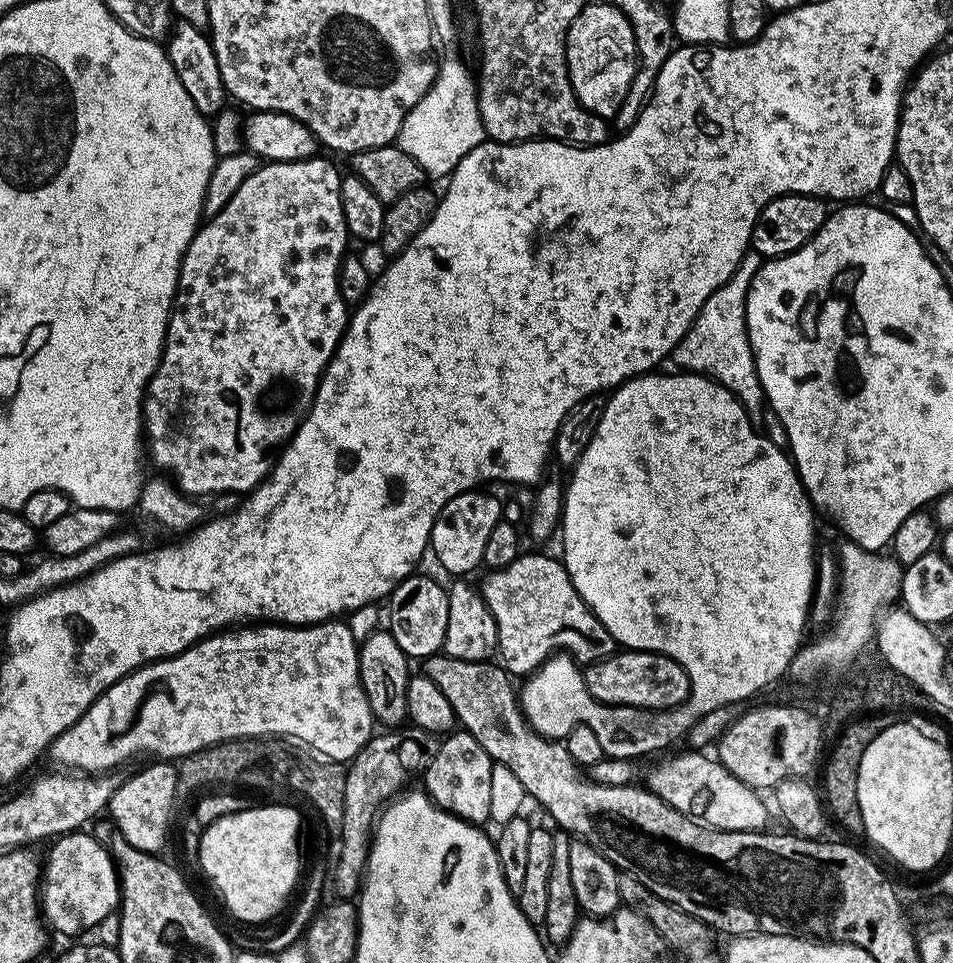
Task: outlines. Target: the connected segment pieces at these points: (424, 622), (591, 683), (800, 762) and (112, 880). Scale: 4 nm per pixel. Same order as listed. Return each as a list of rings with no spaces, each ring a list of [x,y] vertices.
[[[420,575],[405,578],[386,600],[386,631],[410,658],[437,655],[444,647],[446,621],[450,618],[448,588],[428,576]]]
[[[617,650],[605,660],[587,665],[583,673],[590,694],[602,703],[629,704],[651,710],[672,710],[677,704],[688,699],[688,676],[678,662],[660,652]]]
[[[788,704],[752,706],[719,738],[719,746],[718,759],[734,778],[757,790],[772,790],[792,776],[807,777],[816,759],[818,764],[820,724],[804,708],[791,708]]]
[[[87,831],[70,832],[53,839],[48,860],[42,864],[39,897],[42,915],[53,933],[76,936],[95,929],[102,918],[113,915],[120,902],[120,878],[112,855]]]

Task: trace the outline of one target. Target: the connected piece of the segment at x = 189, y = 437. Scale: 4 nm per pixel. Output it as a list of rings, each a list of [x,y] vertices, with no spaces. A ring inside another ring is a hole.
[[[320,159],[261,163],[256,172],[250,174],[250,178],[246,178],[246,182],[238,186],[238,190],[234,190],[234,198],[230,198],[230,202],[226,202],[226,206],[222,206],[216,216],[201,223],[196,229],[196,236],[180,263],[176,299],[172,301],[172,311],[168,313],[168,329],[164,335],[164,353],[148,387],[144,389],[144,434],[150,460],[152,456],[153,462],[161,468],[159,471],[171,477],[176,488],[189,498],[220,498],[225,493],[247,494],[267,480],[272,470],[273,457],[292,439],[296,428],[310,410],[322,374],[344,337],[350,308],[340,297],[339,274],[340,264],[350,248],[350,237],[346,218],[342,214],[342,172],[330,161]]]

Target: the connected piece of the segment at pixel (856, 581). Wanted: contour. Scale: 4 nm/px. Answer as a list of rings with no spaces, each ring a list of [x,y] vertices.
[[[844,542],[838,551],[839,592],[831,624],[822,630],[824,632],[815,642],[801,645],[791,660],[789,678],[808,682],[819,674],[820,668],[838,668],[871,645],[876,622],[884,609],[895,603],[900,595],[903,576],[903,567],[891,555],[884,555],[888,554],[871,552],[857,544]]]

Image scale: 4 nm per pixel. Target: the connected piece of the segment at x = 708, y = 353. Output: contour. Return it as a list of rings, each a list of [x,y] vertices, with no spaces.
[[[749,250],[744,253],[734,274],[730,274],[728,281],[718,286],[718,290],[714,290],[706,302],[702,302],[690,330],[682,337],[670,357],[671,363],[677,364],[677,369],[703,374],[730,390],[737,402],[748,411],[748,417],[756,426],[763,425],[766,401],[750,346],[744,307],[748,301],[750,282],[754,282],[754,274],[758,274],[761,263],[762,257],[757,252]]]

